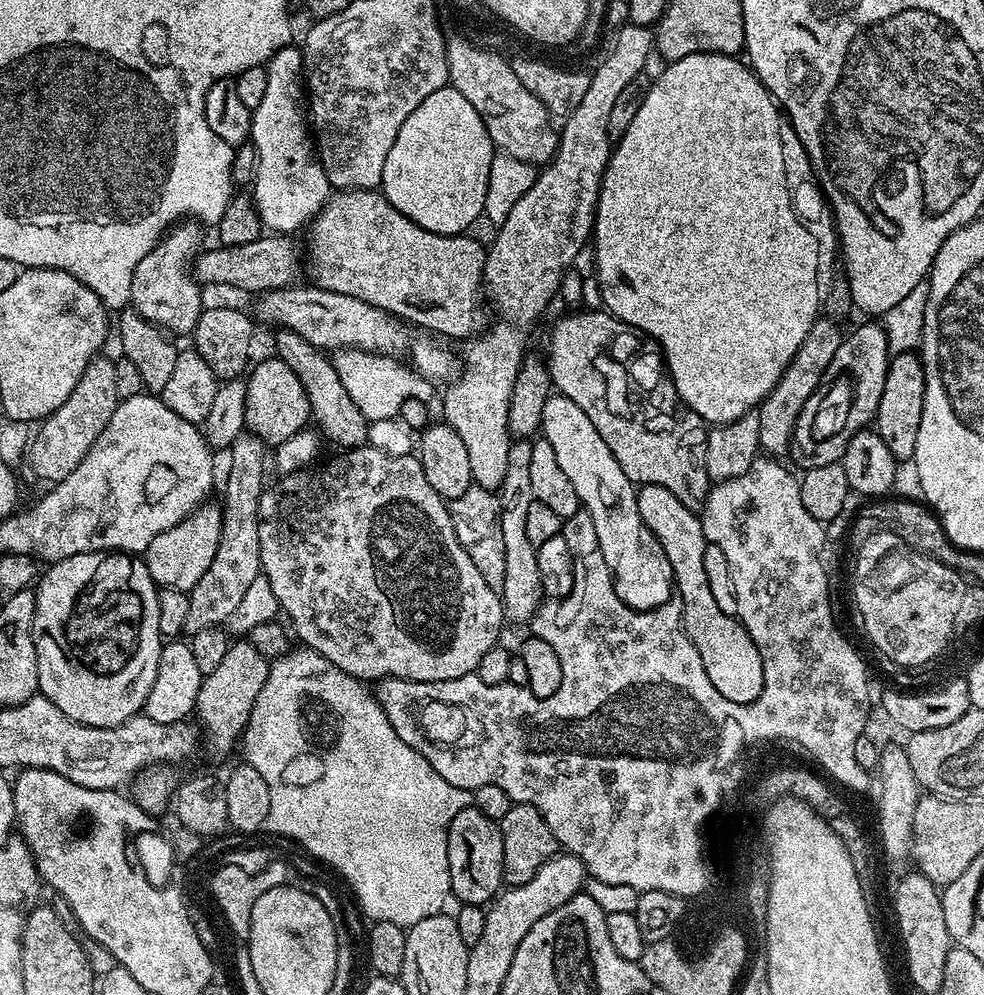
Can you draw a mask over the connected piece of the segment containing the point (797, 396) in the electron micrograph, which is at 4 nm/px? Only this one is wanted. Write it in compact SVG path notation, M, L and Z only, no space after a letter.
M817 318L810 326L810 334L806 334L806 342L794 354L790 366L782 374L782 378L770 390L770 394L761 402L758 409L758 434L760 435L761 449L769 457L780 458L784 451L789 451L796 435L796 424L800 420L800 414L808 404L810 394L816 392L816 388L824 380L826 370L830 362L834 362L834 354L838 350L842 339L840 324L832 318Z

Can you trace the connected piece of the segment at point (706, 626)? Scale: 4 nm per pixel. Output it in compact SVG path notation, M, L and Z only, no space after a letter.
M645 484L637 491L636 497L642 522L646 522L648 529L658 538L670 562L684 633L690 638L694 650L698 650L698 658L702 658L702 666L706 666L714 690L736 703L754 702L763 688L762 658L740 621L724 614L714 602L703 561L703 552L709 543L704 538L701 517L662 486Z

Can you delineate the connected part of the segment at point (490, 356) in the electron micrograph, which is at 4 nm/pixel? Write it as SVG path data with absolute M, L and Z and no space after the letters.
M631 22L625 25L616 36L616 45L605 54L604 61L596 69L591 69L590 87L586 90L582 102L578 102L572 113L563 117L564 129L559 129L560 141L556 152L537 171L534 186L530 186L530 190L526 190L526 194L522 194L522 198L514 202L506 222L502 222L495 229L496 237L493 238L492 245L487 245L484 254L482 292L487 303L488 300L492 303L493 310L500 312L500 321L497 322L496 328L489 327L481 331L463 345L465 348L462 367L444 392L442 416L443 423L451 426L466 445L472 483L478 488L499 489L502 478L506 478L506 458L510 458L510 446L513 442L508 431L510 394L514 390L514 378L529 347L528 335L531 334L540 312L547 310L552 299L557 299L564 273L575 265L572 263L579 258L584 243L589 243L596 222L600 177L608 168L608 159L612 157L614 147L614 142L608 136L612 107L618 99L618 94L630 83L630 78L641 75L647 69L644 67L648 64L648 55L651 57L654 52L654 32L651 27Z

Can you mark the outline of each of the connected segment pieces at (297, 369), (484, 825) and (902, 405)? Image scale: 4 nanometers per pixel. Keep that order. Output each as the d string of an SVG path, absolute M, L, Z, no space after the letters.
M280 330L276 333L278 334L275 355L282 362L286 362L286 366L290 366L294 374L298 374L298 382L302 382L302 390L306 390L306 398L310 398L312 420L314 424L317 424L315 427L323 439L327 443L329 440L330 443L337 444L335 447L340 450L365 447L369 443L370 421L362 414L362 410L358 410L354 398L346 394L346 386L342 386L342 378L338 378L335 363L329 357L327 360L324 357L327 355L321 349L311 345L298 334L287 330Z
M463 808L454 814L454 822L448 827L448 841L446 842L448 861L450 862L451 895L457 896L460 904L487 905L501 891L504 884L504 867L502 866L502 834L497 821L486 818L477 808Z
M915 351L895 353L888 361L886 386L882 390L882 402L874 421L874 430L894 454L897 461L911 461L918 446L918 426L922 422L922 398L924 397L924 368Z

